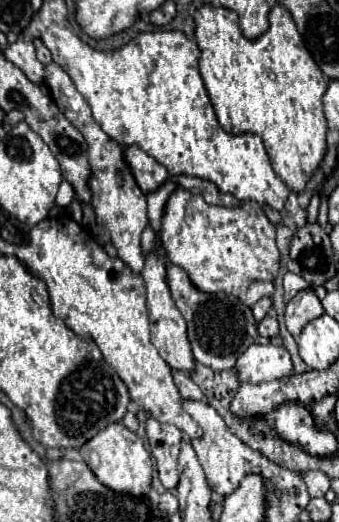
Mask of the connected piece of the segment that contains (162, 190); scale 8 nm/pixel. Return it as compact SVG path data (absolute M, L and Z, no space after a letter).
M163 183L159 189L151 191L147 195L147 215L149 215L149 223L155 231L159 231L159 225L161 225L161 215L163 215L163 207L165 207L165 201L167 197L177 189L177 183Z

